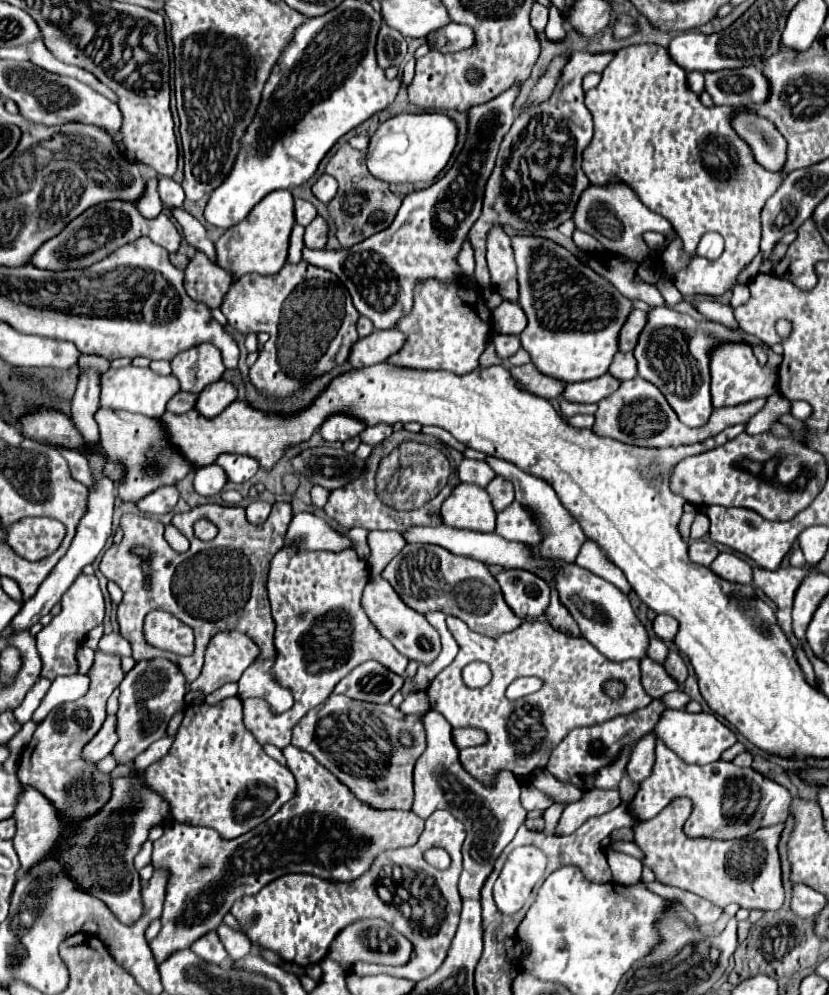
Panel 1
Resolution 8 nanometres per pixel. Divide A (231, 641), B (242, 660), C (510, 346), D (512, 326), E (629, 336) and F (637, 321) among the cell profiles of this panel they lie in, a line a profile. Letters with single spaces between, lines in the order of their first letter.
A B
C
D
E F

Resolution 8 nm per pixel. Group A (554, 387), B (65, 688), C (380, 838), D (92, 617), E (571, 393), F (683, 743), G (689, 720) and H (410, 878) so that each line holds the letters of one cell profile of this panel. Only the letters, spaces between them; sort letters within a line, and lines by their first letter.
A
B
C
D
E
F G
H

